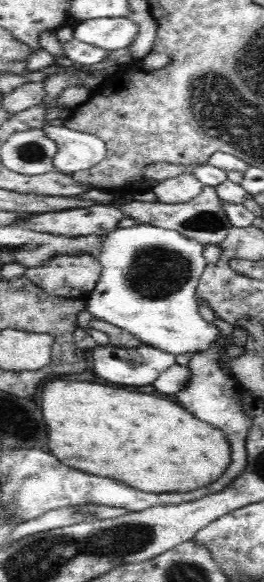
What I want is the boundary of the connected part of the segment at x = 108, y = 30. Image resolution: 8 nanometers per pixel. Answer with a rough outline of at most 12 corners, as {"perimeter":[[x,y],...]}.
{"perimeter":[[127,17],[83,20],[75,39],[108,51],[135,42]]}

